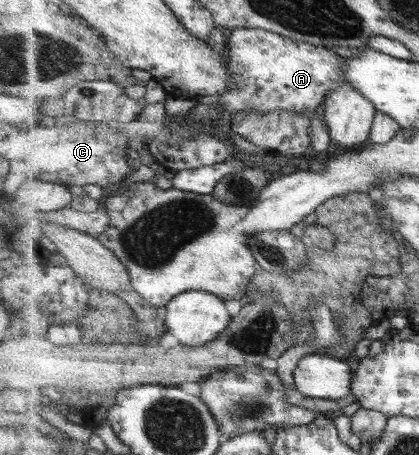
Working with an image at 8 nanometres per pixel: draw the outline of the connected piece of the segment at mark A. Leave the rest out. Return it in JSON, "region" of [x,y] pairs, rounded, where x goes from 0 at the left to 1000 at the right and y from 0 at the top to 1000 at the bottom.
{"region":[[[563,62],[544,70],[539,92],[542,119],[554,127],[547,160],[561,182],[542,202],[527,204],[527,242],[547,253],[568,246],[623,244],[642,246],[656,240],[680,240],[716,248],[754,248],[766,240],[780,207],[802,200],[809,189],[826,189],[828,169],[819,167],[826,130],[783,112],[778,101],[757,101],[695,81],[678,81],[652,68],[625,62]]]}

